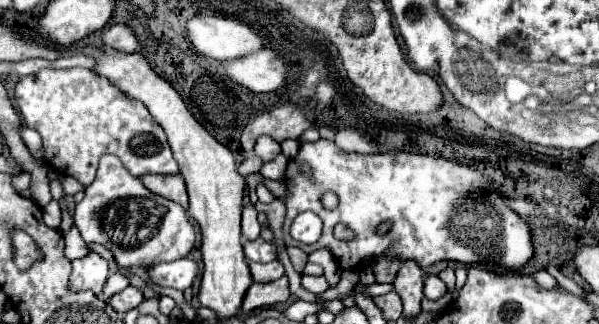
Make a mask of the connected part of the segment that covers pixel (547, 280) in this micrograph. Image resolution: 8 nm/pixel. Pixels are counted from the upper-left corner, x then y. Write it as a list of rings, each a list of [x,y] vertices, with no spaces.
[[[546,269],[534,271],[534,273],[532,273],[532,279],[534,279],[540,287],[544,287],[544,289],[554,289],[554,287],[556,287],[556,279],[554,279]]]

